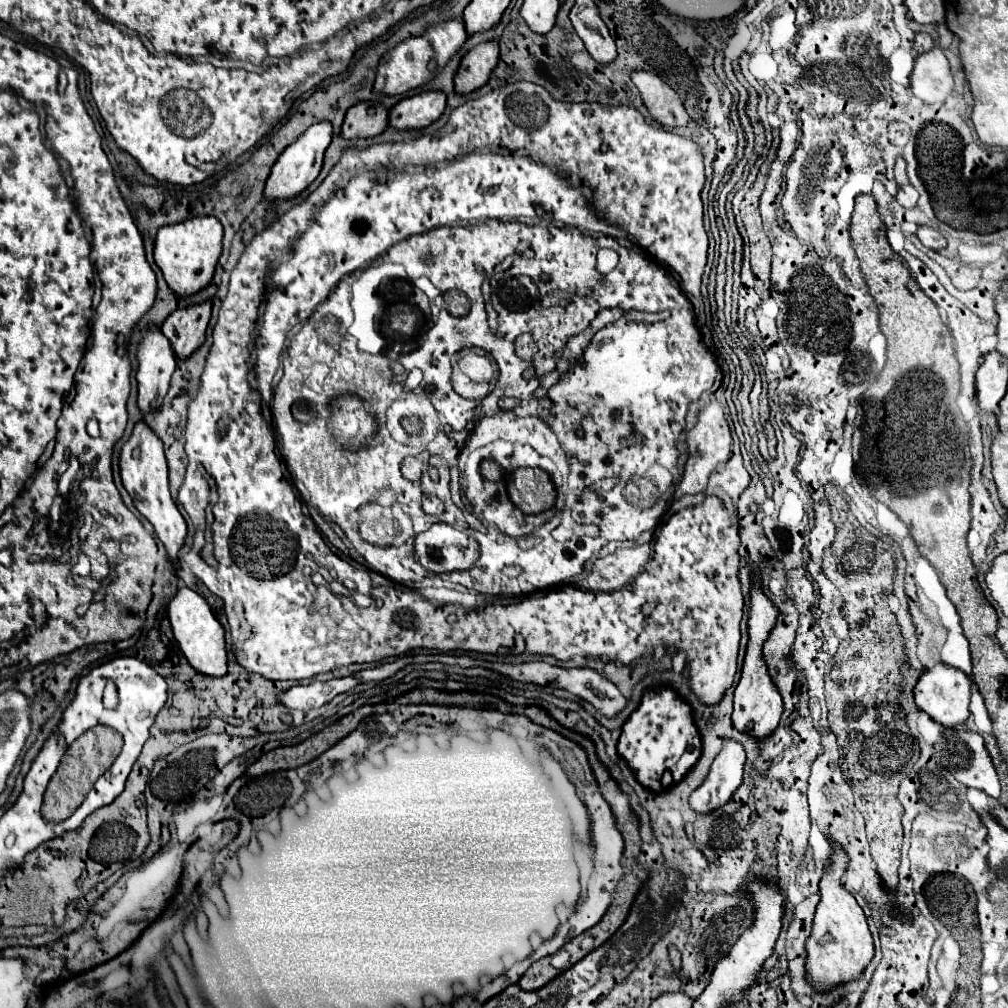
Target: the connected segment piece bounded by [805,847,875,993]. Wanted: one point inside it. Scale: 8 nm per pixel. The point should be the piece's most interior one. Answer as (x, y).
(840, 946)

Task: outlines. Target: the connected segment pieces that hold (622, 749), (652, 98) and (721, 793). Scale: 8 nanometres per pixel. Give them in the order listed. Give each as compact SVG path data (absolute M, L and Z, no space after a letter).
M669 687L649 689L643 695L641 705L633 711L633 715L623 725L623 733L621 733L619 743L617 743L617 753L627 761L635 779L651 793L661 793L661 777L663 777L665 771L671 771L673 783L679 783L695 767L695 763L701 757L701 737L699 737L699 731L693 723L691 707Z
M635 71L631 75L635 87L641 93L643 105L649 109L649 115L663 127L685 127L689 117L683 109L679 95L655 73Z
M727 741L719 757L713 761L705 783L699 789L695 789L695 793L691 793L689 797L691 809L697 815L707 815L723 807L743 781L743 765L745 765L743 747L735 741Z

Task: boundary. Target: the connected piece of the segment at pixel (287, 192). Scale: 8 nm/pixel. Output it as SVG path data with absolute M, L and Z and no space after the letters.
M315 123L313 127L309 127L303 137L299 137L293 145L289 145L277 159L277 163L271 169L271 175L265 183L265 199L269 201L285 201L291 199L295 195L299 195L303 189L307 189L307 185L319 175L321 165L323 165L323 153L327 149L327 145L331 143L331 125L329 123Z

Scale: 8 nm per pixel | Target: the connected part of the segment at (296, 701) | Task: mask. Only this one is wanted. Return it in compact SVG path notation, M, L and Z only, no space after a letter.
M313 681L309 685L295 685L295 687L279 693L277 697L279 697L279 703L289 709L309 711L309 709L317 709L317 707L329 703L339 693L343 693L343 691L329 691L329 681L327 683Z

